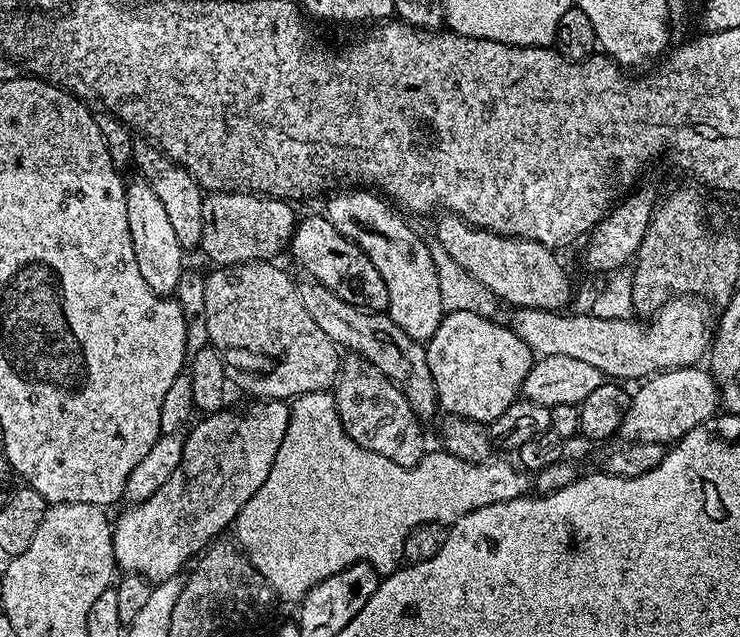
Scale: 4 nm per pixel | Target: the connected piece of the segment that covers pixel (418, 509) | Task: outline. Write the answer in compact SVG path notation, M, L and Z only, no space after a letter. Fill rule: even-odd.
M331 391L311 392L305 396L298 396L291 401L290 407L292 413L290 414L290 422L286 426L286 438L282 438L282 446L278 446L278 455L270 466L270 474L266 474L266 482L262 482L262 486L258 486L258 494L254 494L254 498L250 498L250 502L246 502L246 506L242 506L242 510L236 515L234 525L235 543L239 545L244 555L248 557L249 562L258 570L258 574L262 574L262 578L269 584L273 593L279 599L281 596L284 600L299 602L318 582L330 578L330 574L338 574L342 568L348 568L352 564L369 564L374 566L374 570L381 574L394 572L401 567L404 560L406 534L410 534L410 530L414 530L414 526L419 524L451 526L458 518L470 514L470 510L490 506L494 502L513 500L529 491L529 473L521 470L515 463L512 463L513 465L507 464L506 461L499 460L499 458L486 460L482 464L475 464L474 462L466 462L462 458L454 458L446 451L437 450L437 452L429 451L412 468L403 468L394 462L390 462L390 458L382 458L382 454L374 454L370 449L358 446L358 442L351 440L342 426L340 415L336 409L336 398Z

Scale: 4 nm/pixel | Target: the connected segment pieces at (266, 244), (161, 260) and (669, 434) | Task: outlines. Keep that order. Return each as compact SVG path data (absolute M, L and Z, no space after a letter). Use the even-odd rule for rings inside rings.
M214 192L202 202L202 238L199 251L205 252L216 266L249 264L251 260L265 262L276 258L289 247L298 215L291 203L275 196L261 196L255 192Z
M143 178L135 179L129 179L125 187L126 222L130 222L130 242L134 246L134 258L138 261L138 271L146 281L146 286L150 286L154 294L171 297L175 293L172 291L180 284L180 275L184 272L186 250L174 235L158 194L150 190Z
M703 367L669 368L666 372L657 372L649 376L639 385L635 393L631 393L628 401L626 418L618 433L621 441L633 444L634 442L658 442L671 446L682 439L694 426L706 422L710 417L717 415L721 407L720 390L716 387L716 380L711 371Z

